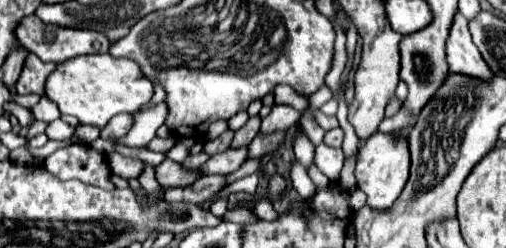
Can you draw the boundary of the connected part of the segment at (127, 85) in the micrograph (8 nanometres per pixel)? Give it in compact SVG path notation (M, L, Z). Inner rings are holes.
M110 53L82 55L66 63L58 63L54 73L46 79L44 95L54 101L60 113L74 115L86 125L104 127L118 113L132 113L150 101L154 93L152 83L142 75L132 59L114 59Z

